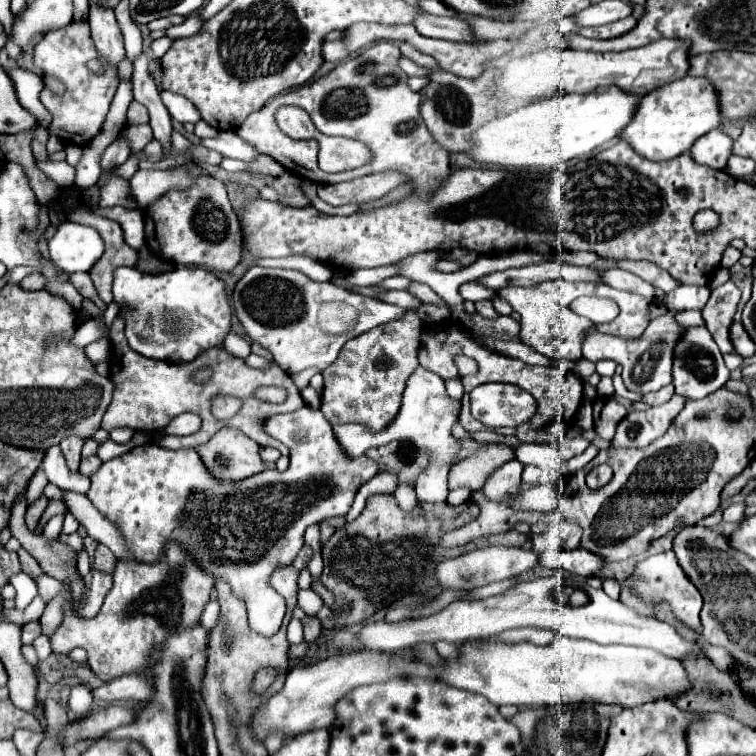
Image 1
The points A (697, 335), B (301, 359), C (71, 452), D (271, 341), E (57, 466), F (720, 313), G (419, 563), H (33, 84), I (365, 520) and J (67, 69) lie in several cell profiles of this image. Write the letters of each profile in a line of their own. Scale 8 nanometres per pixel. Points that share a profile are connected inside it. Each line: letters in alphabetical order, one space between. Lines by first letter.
A
B D
C
E
F
G I
H
J

